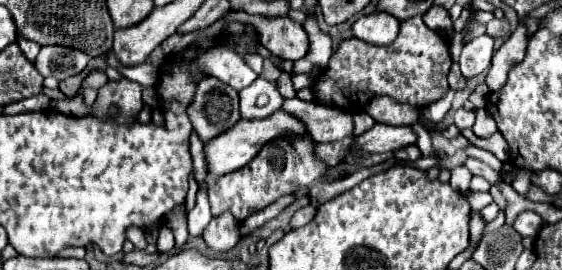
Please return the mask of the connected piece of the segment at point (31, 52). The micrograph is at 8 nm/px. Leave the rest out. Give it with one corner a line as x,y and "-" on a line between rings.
18,35
16,43
20,45
22,53
24,53
24,55
26,55
30,61
34,61
34,59
36,59
36,55
38,55
38,51
40,51
40,45
38,45
38,43
34,43
34,41
28,41
28,39
24,39
22,35

